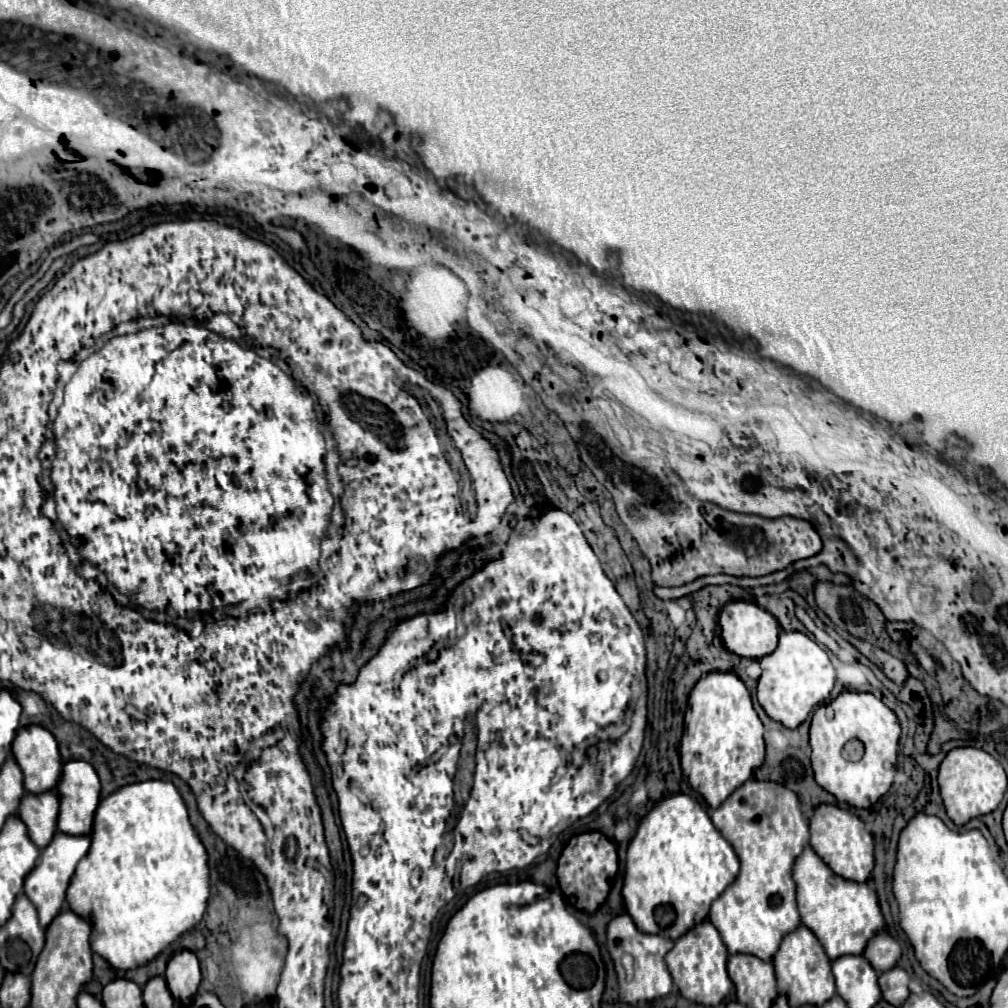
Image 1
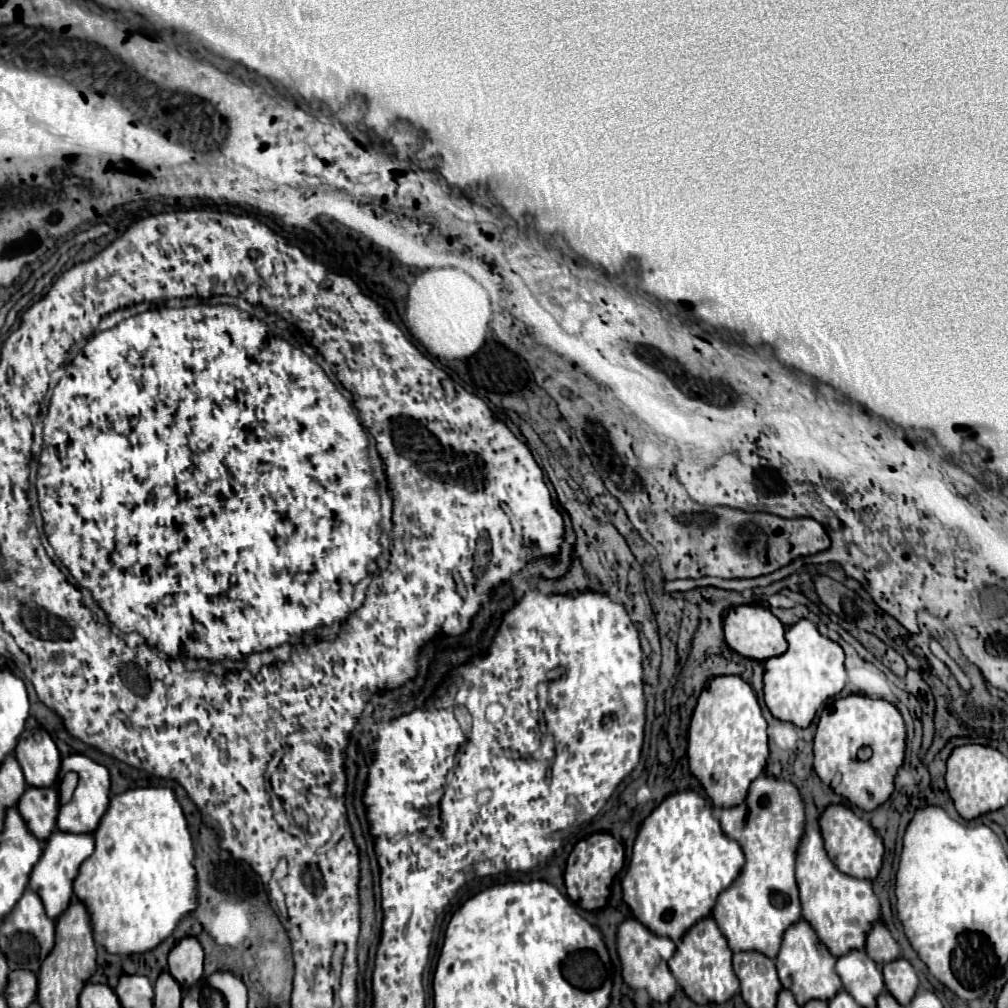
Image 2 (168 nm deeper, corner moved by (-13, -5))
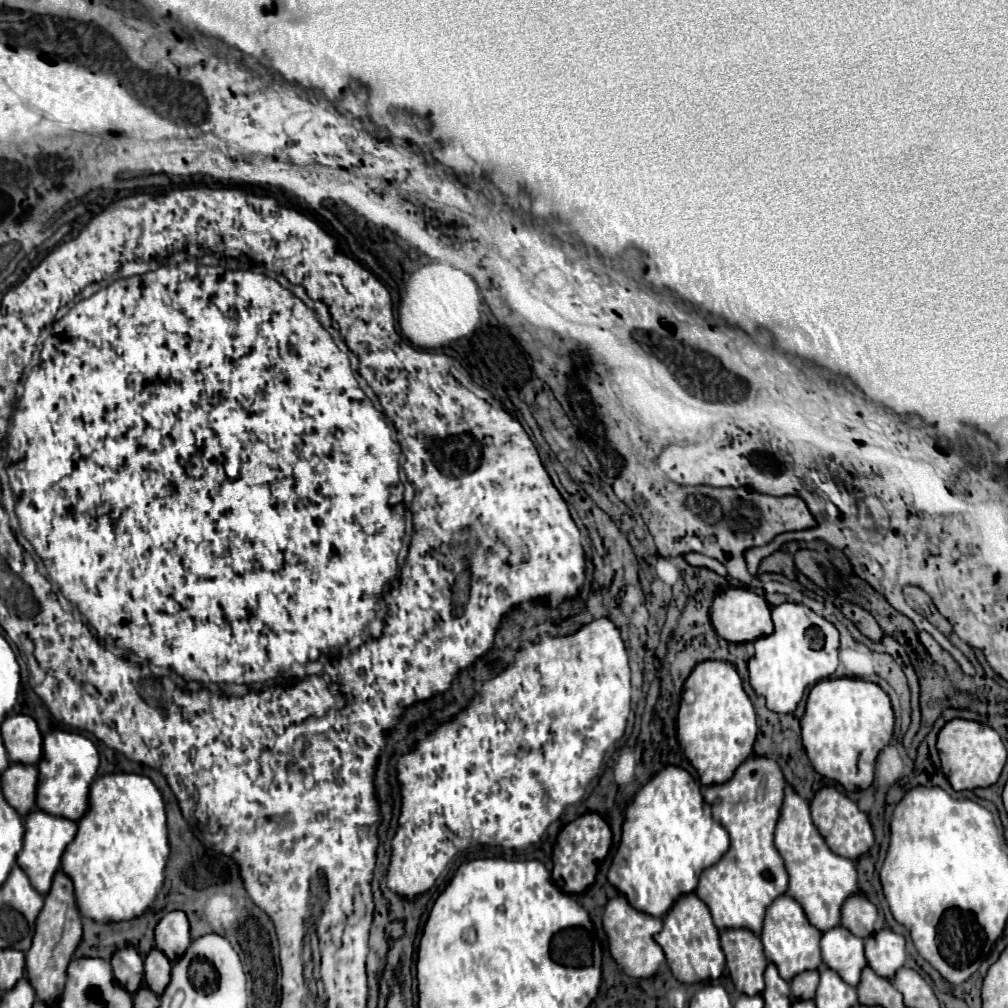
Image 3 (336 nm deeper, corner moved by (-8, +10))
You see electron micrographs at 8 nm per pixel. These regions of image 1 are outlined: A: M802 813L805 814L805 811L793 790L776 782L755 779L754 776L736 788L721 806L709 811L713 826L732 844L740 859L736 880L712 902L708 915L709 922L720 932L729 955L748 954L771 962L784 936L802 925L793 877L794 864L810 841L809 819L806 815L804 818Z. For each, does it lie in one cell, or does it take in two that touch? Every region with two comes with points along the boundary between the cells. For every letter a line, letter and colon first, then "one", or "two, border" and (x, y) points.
A: one

